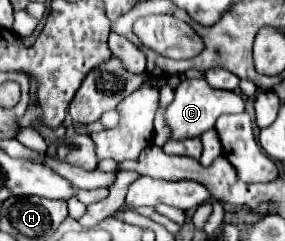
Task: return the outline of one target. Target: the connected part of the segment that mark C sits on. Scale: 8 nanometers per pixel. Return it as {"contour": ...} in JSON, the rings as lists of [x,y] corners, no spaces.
{"contour":[[[203,78],[199,80],[181,80],[181,84],[175,90],[175,100],[169,104],[165,112],[165,120],[173,132],[173,140],[185,140],[201,136],[203,132],[211,130],[219,116],[223,114],[239,114],[245,110],[245,102],[237,92],[231,90],[217,90],[207,86]]]}

